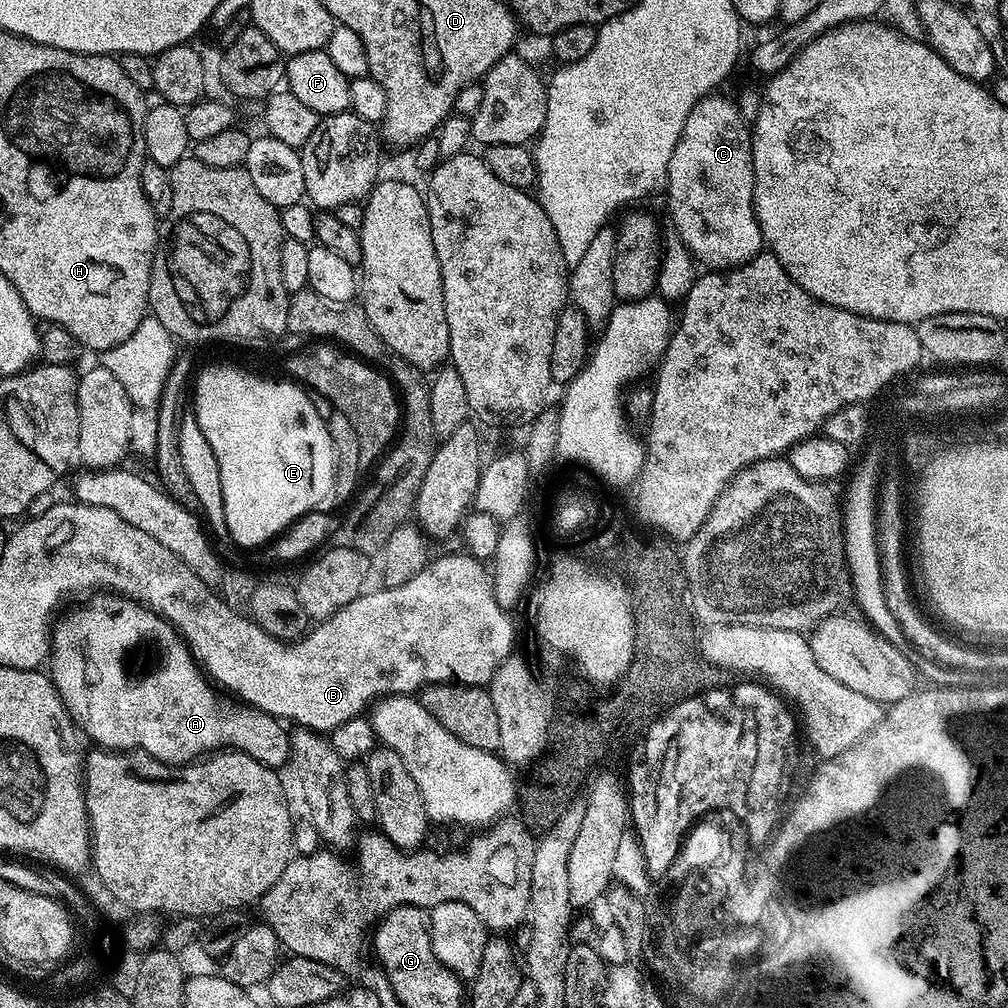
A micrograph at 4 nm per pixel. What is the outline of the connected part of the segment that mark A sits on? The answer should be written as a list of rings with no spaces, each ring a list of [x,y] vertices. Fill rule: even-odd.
[[[104,594],[99,598],[93,599],[92,605],[89,608],[84,608],[80,612],[73,614],[69,620],[64,621],[60,629],[55,629],[54,637],[50,642],[50,665],[52,664],[52,672],[50,671],[50,679],[56,685],[56,691],[64,700],[64,707],[68,709],[72,719],[79,731],[85,737],[89,736],[92,740],[97,740],[97,745],[100,745],[106,750],[139,750],[148,752],[154,758],[158,758],[164,764],[187,764],[197,758],[203,757],[205,754],[211,753],[213,750],[239,750],[247,754],[250,758],[260,760],[267,768],[281,769],[287,762],[288,756],[291,753],[291,746],[289,744],[290,732],[281,721],[276,717],[266,714],[261,708],[253,708],[245,706],[243,703],[236,702],[236,705],[230,706],[223,704],[222,701],[216,698],[217,689],[210,683],[209,677],[202,671],[199,663],[188,651],[188,645],[180,639],[179,632],[168,623],[167,620],[162,619],[161,616],[154,612],[148,611],[143,604],[135,600],[126,600],[123,597],[118,597],[114,594]],[[139,640],[153,640],[156,643],[156,648],[160,651],[160,665],[153,670],[149,676],[144,676],[141,680],[135,680],[132,676],[127,676],[124,673],[124,659],[128,656],[128,651],[135,646]]]

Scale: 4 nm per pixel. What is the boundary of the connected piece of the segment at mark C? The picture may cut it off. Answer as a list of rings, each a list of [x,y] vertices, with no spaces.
[[[709,94],[692,107],[686,126],[682,126],[678,146],[674,146],[674,154],[670,154],[667,196],[668,212],[672,215],[670,222],[701,265],[708,264],[704,266],[712,270],[727,270],[760,255],[765,242],[754,210],[752,138],[749,125],[744,124],[732,100],[728,101],[720,94]]]

